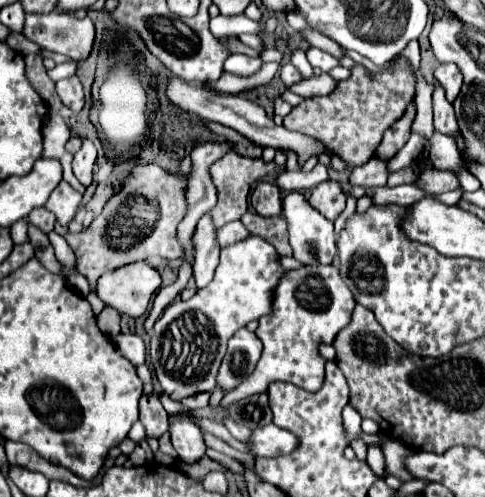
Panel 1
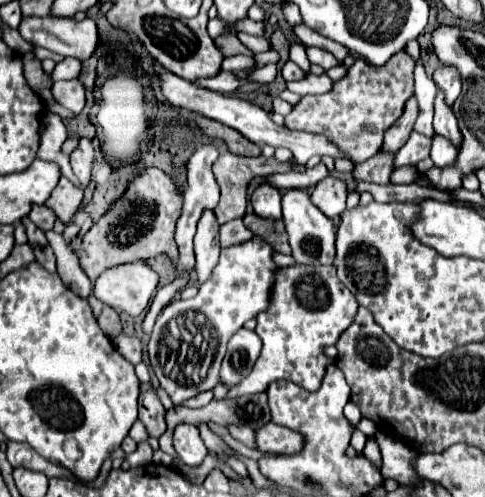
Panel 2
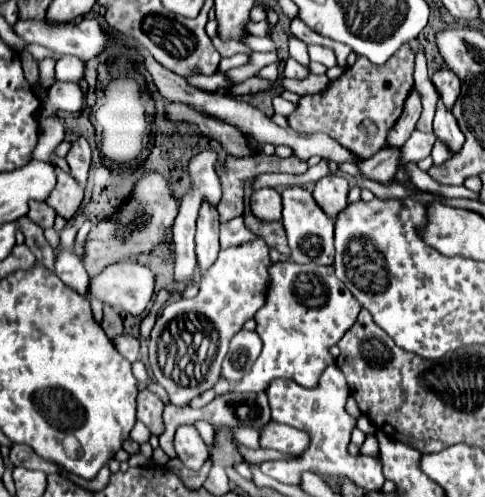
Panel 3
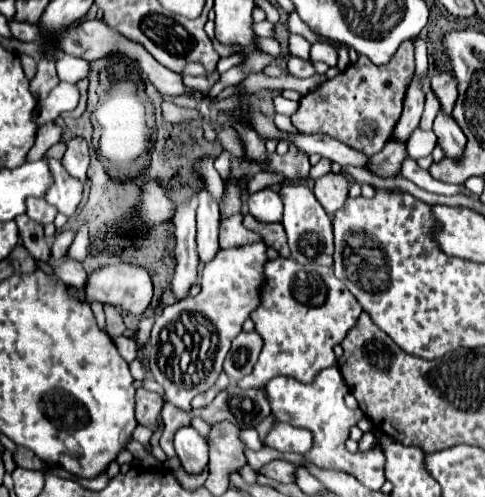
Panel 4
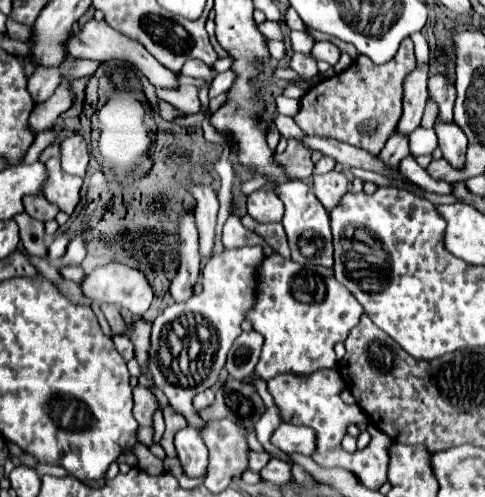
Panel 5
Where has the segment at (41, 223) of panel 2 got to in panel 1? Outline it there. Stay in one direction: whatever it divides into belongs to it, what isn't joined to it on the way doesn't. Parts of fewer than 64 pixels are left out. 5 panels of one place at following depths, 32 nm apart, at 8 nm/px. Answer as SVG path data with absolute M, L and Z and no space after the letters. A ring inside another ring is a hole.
M34 208L34 210L30 212L28 220L30 220L34 226L38 226L42 232L50 232L50 230L54 228L54 224L56 224L54 214L48 212L46 208Z

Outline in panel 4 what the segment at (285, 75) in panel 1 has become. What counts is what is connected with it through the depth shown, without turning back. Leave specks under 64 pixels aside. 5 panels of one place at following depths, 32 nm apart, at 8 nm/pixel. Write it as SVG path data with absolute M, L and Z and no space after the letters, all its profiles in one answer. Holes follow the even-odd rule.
M290 56L288 60L288 72L292 76L298 76L298 78L310 78L316 74L316 68L312 64L312 60L302 60L298 56Z

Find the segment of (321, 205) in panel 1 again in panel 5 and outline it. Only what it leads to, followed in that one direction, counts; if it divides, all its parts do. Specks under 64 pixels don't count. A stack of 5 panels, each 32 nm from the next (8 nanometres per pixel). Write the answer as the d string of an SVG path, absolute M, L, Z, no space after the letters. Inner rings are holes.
M328 172L328 174L318 174L312 180L312 190L316 194L316 198L322 202L322 206L330 212L336 204L340 204L340 196L344 196L344 192L348 190L348 180L342 172Z

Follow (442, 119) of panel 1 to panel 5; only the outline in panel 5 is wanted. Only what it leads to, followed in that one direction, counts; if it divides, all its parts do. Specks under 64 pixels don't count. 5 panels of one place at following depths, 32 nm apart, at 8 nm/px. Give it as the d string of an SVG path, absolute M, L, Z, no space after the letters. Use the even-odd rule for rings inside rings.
M452 122L452 124L436 124L438 142L442 148L444 158L450 162L452 168L462 170L466 164L466 136L464 132Z

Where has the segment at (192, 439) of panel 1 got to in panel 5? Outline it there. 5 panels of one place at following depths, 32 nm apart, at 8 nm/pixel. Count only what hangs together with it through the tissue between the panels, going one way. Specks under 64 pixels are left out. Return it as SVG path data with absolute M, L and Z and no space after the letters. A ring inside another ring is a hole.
M192 426L182 428L176 434L174 444L176 444L176 452L178 452L178 458L182 462L186 476L204 478L206 468L208 468L208 448L204 440L200 438L200 434Z

